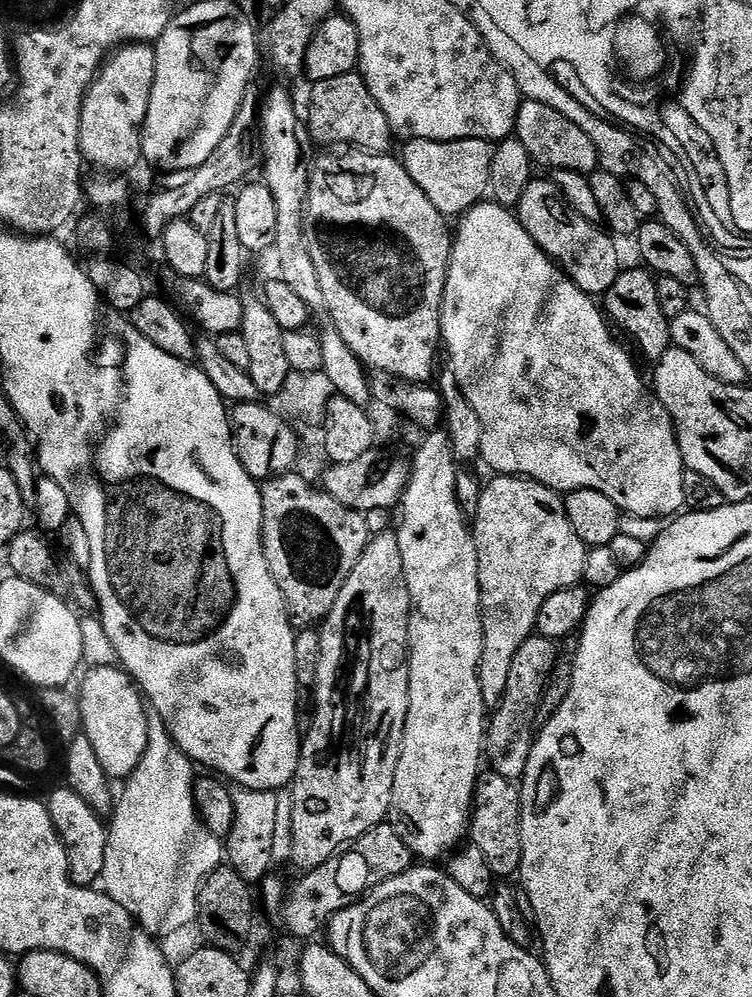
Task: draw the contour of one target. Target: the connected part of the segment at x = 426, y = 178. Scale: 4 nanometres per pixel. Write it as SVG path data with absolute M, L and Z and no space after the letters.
M409 140L403 145L404 155L402 161L410 178L422 188L425 194L425 201L431 207L437 208L446 218L463 217L468 212L485 199L489 191L488 179L492 169L492 156L494 148L487 140Z

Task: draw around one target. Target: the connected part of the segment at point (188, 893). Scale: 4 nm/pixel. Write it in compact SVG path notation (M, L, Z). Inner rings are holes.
M154 711L148 712L148 745L144 751L144 757L140 760L139 766L135 768L131 776L127 777L126 783L123 785L124 793L119 793L118 799L114 804L114 811L111 813L111 822L107 825L108 845L105 850L104 871L102 875L103 891L119 906L125 913L129 912L134 919L140 923L139 927L143 931L151 934L153 937L161 938L174 930L179 930L187 923L197 919L197 904L199 902L201 889L206 880L212 873L222 864L222 840L219 836L212 835L208 831L205 823L200 818L200 813L196 806L196 789L194 787L194 765L189 760L188 755L172 741L172 735L168 732L168 727L162 722L162 718Z

